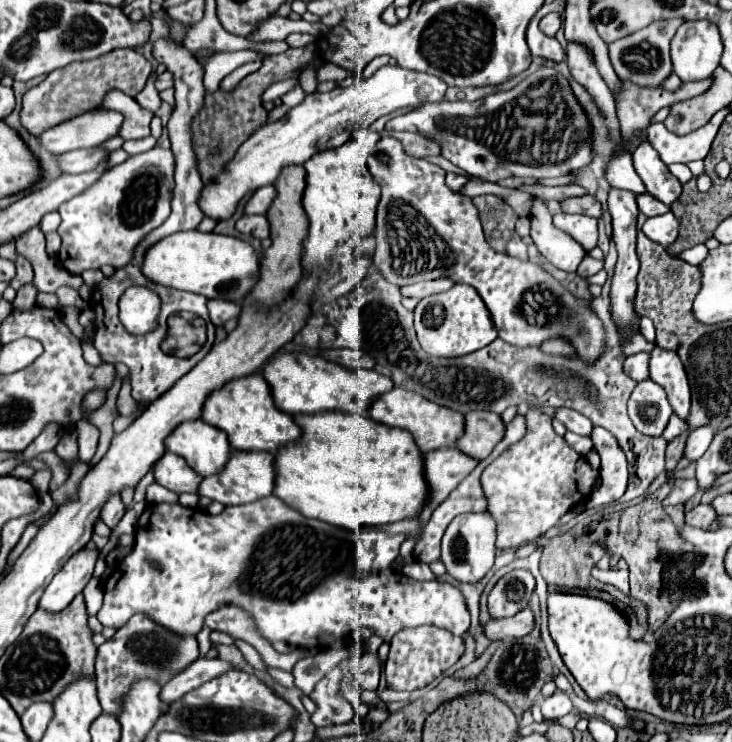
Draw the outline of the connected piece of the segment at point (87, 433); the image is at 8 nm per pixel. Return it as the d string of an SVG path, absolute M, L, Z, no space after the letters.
M80 420L76 426L76 432L78 432L78 444L80 444L80 460L90 462L98 446L98 428L86 420Z

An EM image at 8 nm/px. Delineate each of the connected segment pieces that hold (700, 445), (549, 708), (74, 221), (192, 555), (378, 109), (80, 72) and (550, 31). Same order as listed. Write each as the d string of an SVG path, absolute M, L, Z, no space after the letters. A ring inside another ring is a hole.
M700 426L700 428L692 430L688 436L688 442L686 442L684 456L690 460L698 460L708 450L714 434L716 434L716 430L712 426Z
M556 690L552 696L544 698L540 708L542 708L544 720L556 720L556 718L562 718L562 716L566 716L568 712L574 710L570 696L568 696L566 692L562 692L562 690Z
M152 148L130 156L98 178L84 194L64 202L58 212L62 224L58 234L62 248L58 260L68 272L82 274L90 268L126 266L134 246L170 216L170 200L174 188L174 156L172 150Z
M276 496L242 506L226 506L218 516L198 508L184 508L182 504L150 504L136 522L134 548L106 582L104 606L98 620L104 626L122 628L130 616L146 612L154 622L186 636L200 632L206 614L224 604L234 604L254 616L264 638L270 642L284 640L300 648L308 648L308 644L316 648L322 644L322 638L330 638L332 634L338 636L344 634L344 628L360 626L372 628L386 642L402 628L422 624L446 628L452 634L464 636L470 628L470 612L458 586L440 580L419 582L388 570L388 562L398 556L400 544L416 536L418 530L422 530L420 518L408 518L404 522L392 522L390 526L362 528L354 534L346 528L304 518ZM356 570L364 572L364 578L360 578L364 582L350 576Z
M382 66L372 78L356 80L348 88L334 88L332 92L314 92L304 98L302 104L288 110L284 118L274 124L266 124L256 130L252 138L240 146L232 162L224 168L224 172L208 186L202 188L200 194L200 210L204 216L214 220L226 220L234 214L238 200L260 186L268 186L276 180L282 168L290 164L304 164L318 150L330 150L342 146L350 140L354 128L368 128L380 116L390 114L398 108L414 108L424 102L440 102L446 92L446 82L424 74L406 70L400 66Z
M118 48L94 60L72 62L64 68L50 72L38 86L30 88L24 94L22 112L20 112L22 126L30 134L40 136L44 130L64 120L70 120L76 114L98 108L108 90L120 90L134 98L144 88L150 72L152 72L150 62L142 54L138 54L134 48Z
M550 12L546 14L542 20L540 20L540 30L546 34L546 36L554 36L562 26L562 16L558 12Z

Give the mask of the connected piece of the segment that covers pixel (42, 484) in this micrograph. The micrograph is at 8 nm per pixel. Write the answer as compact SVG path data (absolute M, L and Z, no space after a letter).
M38 470L38 472L32 476L32 486L38 490L38 494L44 494L44 492L48 492L50 480L52 480L50 470Z

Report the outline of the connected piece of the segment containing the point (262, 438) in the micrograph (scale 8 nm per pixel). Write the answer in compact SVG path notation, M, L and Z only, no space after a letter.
M258 374L236 378L236 382L228 382L228 386L222 386L216 394L210 394L208 402L204 402L204 412L200 418L210 426L224 430L234 450L276 452L280 446L294 442L302 434L292 416L274 406L270 388Z

